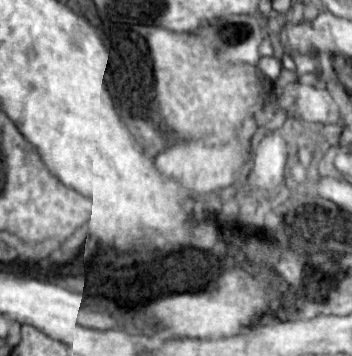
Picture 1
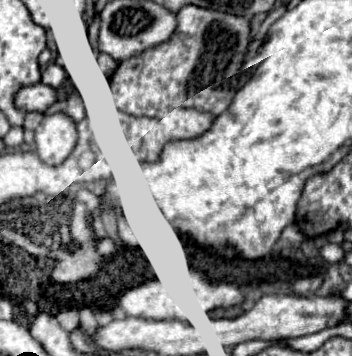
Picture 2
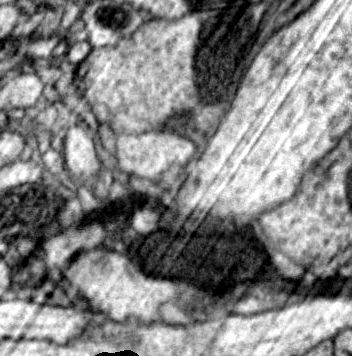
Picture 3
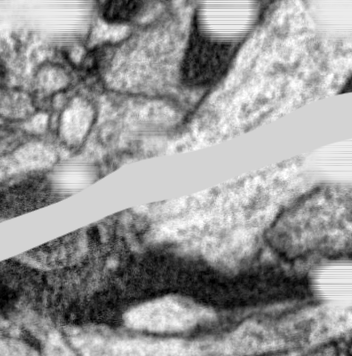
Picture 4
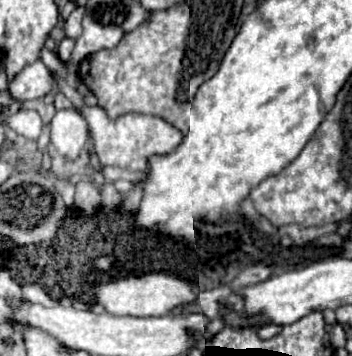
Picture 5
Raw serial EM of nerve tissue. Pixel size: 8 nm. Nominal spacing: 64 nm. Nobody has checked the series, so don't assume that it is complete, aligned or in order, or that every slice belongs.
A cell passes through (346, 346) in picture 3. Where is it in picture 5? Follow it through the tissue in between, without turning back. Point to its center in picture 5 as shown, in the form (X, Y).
(347, 314)

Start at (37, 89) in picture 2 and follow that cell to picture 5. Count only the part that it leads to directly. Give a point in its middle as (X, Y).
(36, 81)

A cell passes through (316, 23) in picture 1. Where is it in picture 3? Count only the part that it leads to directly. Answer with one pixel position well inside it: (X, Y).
(3, 20)

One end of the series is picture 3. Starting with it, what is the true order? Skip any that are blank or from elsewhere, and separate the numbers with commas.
3, 1, 5, 4, 2

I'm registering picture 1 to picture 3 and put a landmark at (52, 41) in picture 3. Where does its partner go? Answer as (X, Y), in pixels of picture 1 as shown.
(296, 56)

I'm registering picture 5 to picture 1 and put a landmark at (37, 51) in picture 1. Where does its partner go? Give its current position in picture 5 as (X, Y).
(306, 39)

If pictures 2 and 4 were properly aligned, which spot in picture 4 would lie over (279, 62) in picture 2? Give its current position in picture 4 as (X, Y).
(247, 55)

